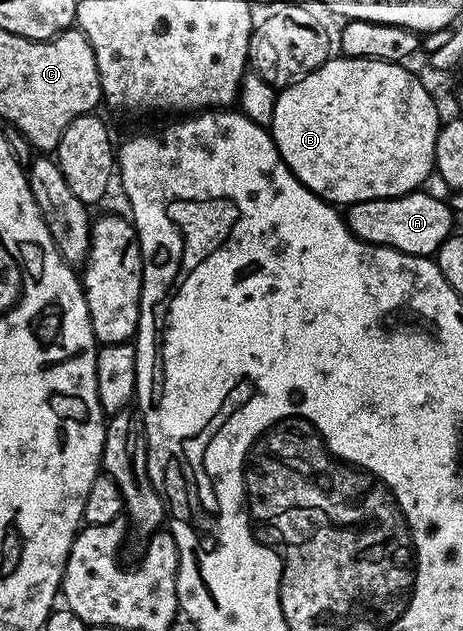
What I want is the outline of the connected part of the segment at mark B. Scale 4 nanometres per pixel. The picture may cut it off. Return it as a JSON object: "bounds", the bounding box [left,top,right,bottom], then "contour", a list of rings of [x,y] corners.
{"bounds":[269,57,440,205],"contour":[[[331,57],[324,65],[320,65],[308,77],[296,81],[292,85],[281,88],[278,91],[276,109],[272,113],[272,121],[269,132],[274,137],[274,144],[280,153],[280,157],[288,165],[288,169],[296,178],[306,186],[309,191],[316,193],[321,199],[325,199],[331,205],[349,205],[360,201],[372,201],[373,199],[391,199],[406,195],[409,191],[417,191],[422,183],[435,170],[434,150],[436,149],[436,137],[440,126],[438,111],[434,108],[434,99],[430,91],[409,71],[409,66],[400,63],[389,63],[379,59],[348,59],[345,57]]]}

